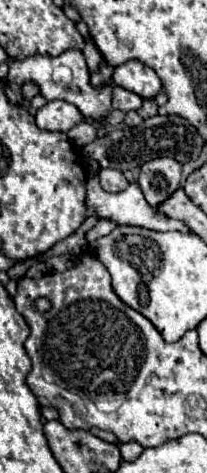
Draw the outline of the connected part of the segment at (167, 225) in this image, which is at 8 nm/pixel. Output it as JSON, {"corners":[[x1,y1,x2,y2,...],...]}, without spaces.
{"corners":[[92,176,92,178,88,178,88,198,86,198,86,202,88,202,88,214,94,214,98,218,112,218,118,224,130,224,130,226,140,226,140,228,158,230,158,232,166,232,166,230,190,232,190,228,182,220,172,220,172,218,164,216,160,210,156,210,154,206,150,206,136,182,130,184,124,192,110,194,110,192,102,190,102,186,98,182,98,176]]}

